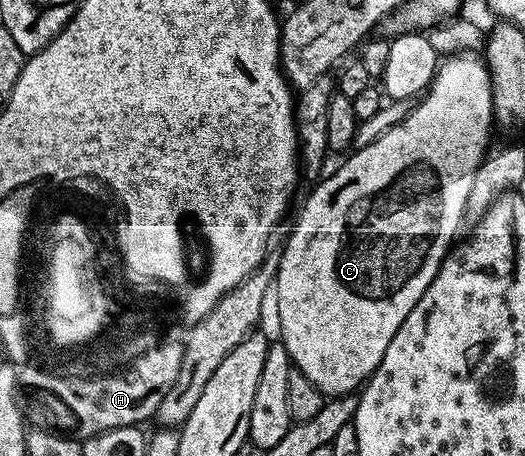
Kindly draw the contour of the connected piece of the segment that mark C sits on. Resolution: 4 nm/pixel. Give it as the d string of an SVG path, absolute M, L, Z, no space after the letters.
M477 53L450 55L438 66L433 82L420 96L419 102L410 110L406 119L399 121L399 125L387 129L387 133L371 141L371 145L356 148L348 156L350 159L334 175L327 176L306 197L305 204L301 207L301 216L298 217L297 224L294 225L293 232L290 233L281 255L279 254L275 272L275 299L277 295L277 319L281 322L280 342L284 343L287 353L293 358L294 368L301 371L303 377L307 377L307 381L311 381L311 385L315 385L326 397L356 392L373 376L379 361L383 361L383 353L387 353L387 345L391 345L391 337L399 333L399 325L407 321L407 313L415 309L419 297L427 293L427 285L435 281L435 273L439 273L441 262L444 261L447 252L458 238L456 237L457 230L465 223L467 197L473 188L475 173L491 143L489 130L494 130L494 127L493 94L491 93L489 69L485 66L484 58Z

